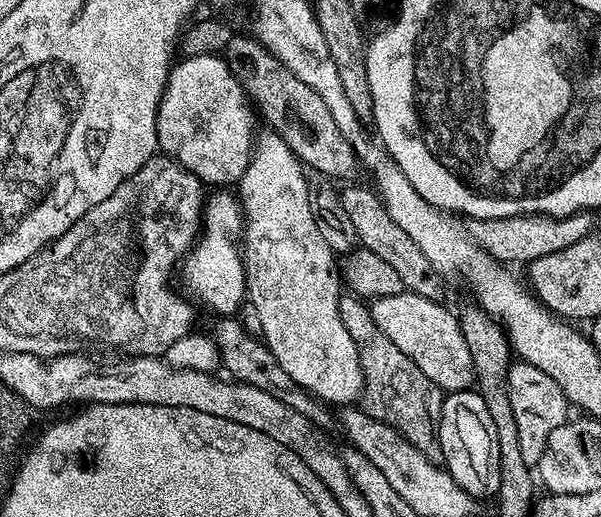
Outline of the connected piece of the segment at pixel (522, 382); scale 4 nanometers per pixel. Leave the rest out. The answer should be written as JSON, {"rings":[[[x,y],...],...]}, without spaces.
{"rings":[[[522,361],[512,362],[507,374],[507,384],[509,385],[509,401],[513,405],[513,417],[517,417],[517,437],[521,440],[521,453],[527,463],[538,464],[539,458],[543,456],[543,450],[547,448],[549,433],[553,433],[553,429],[568,422],[569,404],[567,398],[561,385],[557,385],[557,381],[553,381],[553,377],[549,377],[549,373],[541,373],[541,369]]]}

